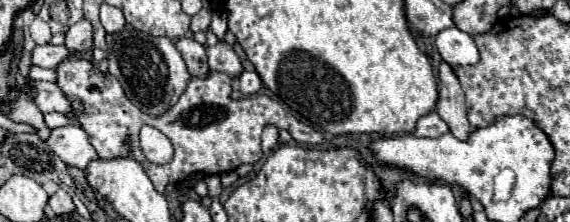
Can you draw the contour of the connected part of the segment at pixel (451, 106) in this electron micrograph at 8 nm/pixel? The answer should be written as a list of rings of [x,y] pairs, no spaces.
[[[447,63],[439,65],[439,83],[443,89],[439,89],[437,113],[447,123],[449,131],[457,139],[465,141],[465,139],[469,139],[473,127],[467,121],[465,95],[463,95],[463,89],[461,89],[459,79],[455,77],[451,65],[447,65]]]

